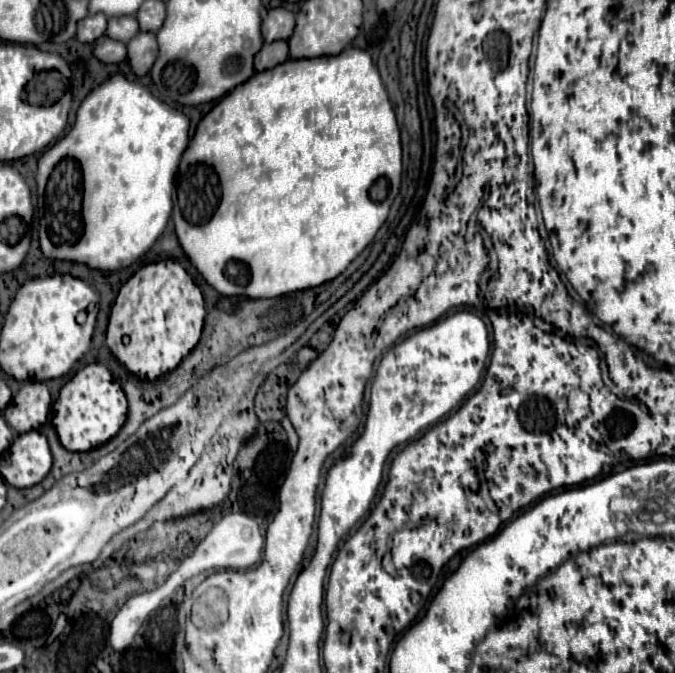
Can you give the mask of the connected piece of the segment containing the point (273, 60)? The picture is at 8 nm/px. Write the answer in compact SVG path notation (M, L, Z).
M273 41L273 43L265 43L261 47L261 51L255 57L255 71L265 71L271 69L279 63L285 63L289 59L289 45L287 41Z

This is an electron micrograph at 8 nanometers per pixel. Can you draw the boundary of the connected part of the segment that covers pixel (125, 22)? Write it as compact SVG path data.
M129 15L129 17L111 17L109 19L107 35L111 39L121 41L121 43L129 43L137 33L139 33L139 25L137 25L137 19L133 15Z

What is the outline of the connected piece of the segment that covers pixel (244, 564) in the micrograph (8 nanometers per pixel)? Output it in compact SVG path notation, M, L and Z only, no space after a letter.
M229 513L207 533L207 537L197 545L195 553L179 565L179 569L175 571L177 573L177 587L183 585L185 579L199 575L203 571L247 569L259 561L261 549L263 549L263 537L261 537L259 525L251 517L247 517L245 513Z

